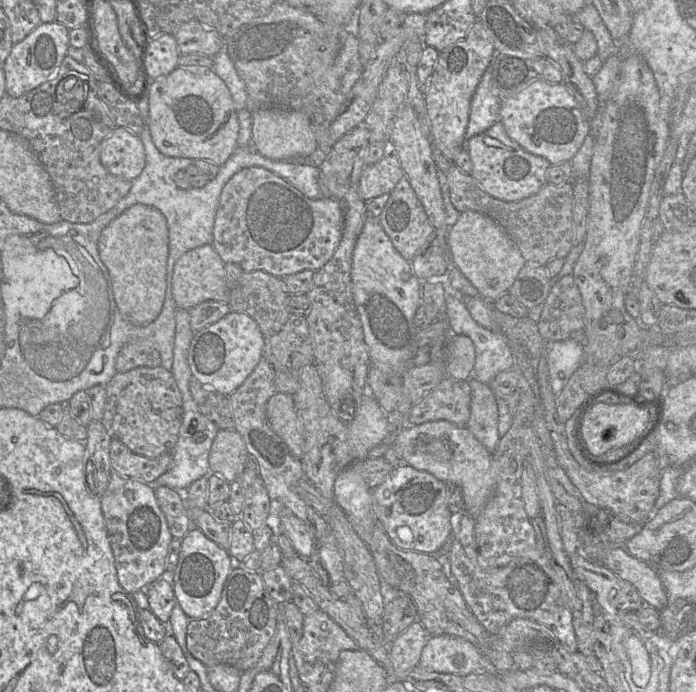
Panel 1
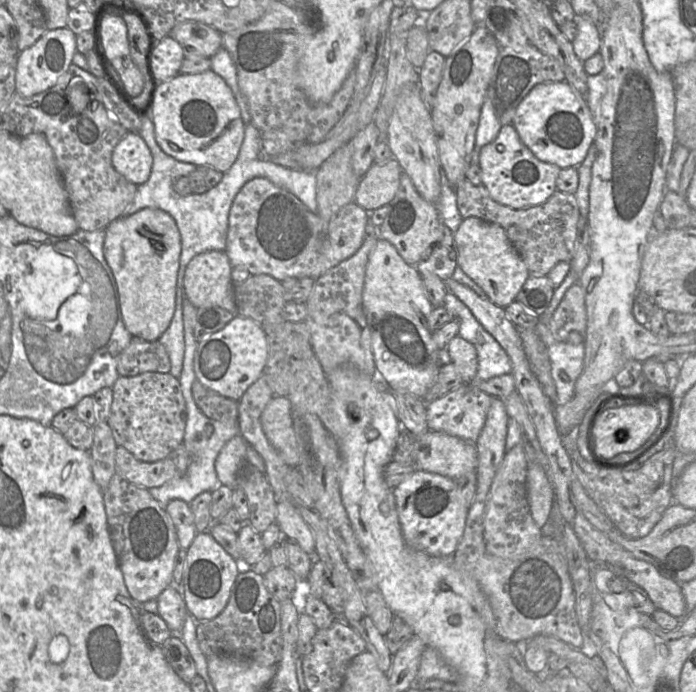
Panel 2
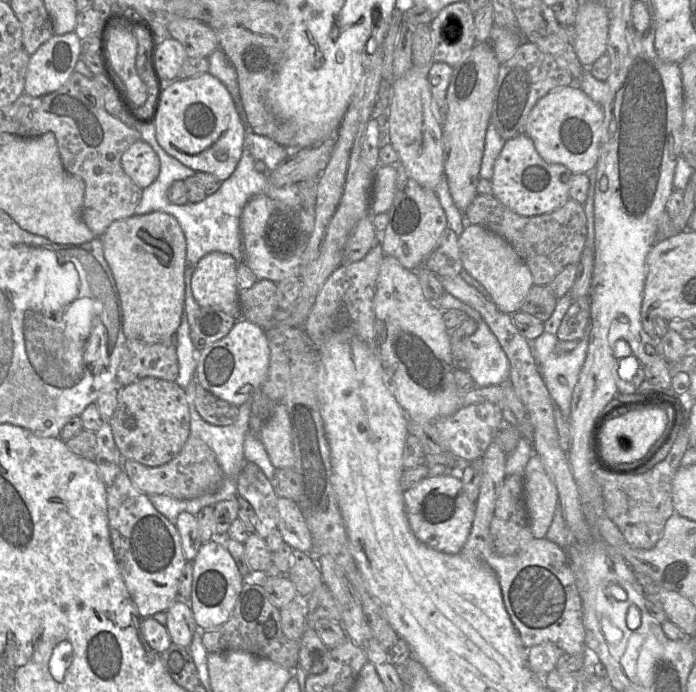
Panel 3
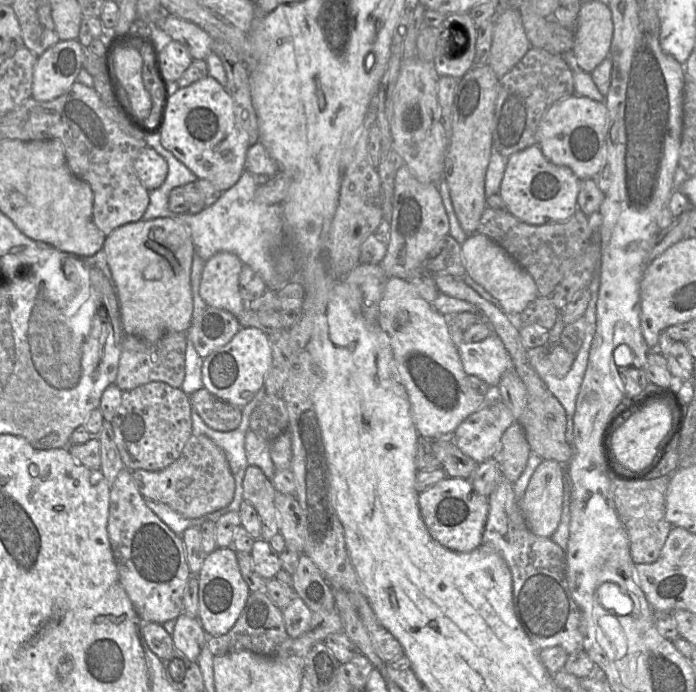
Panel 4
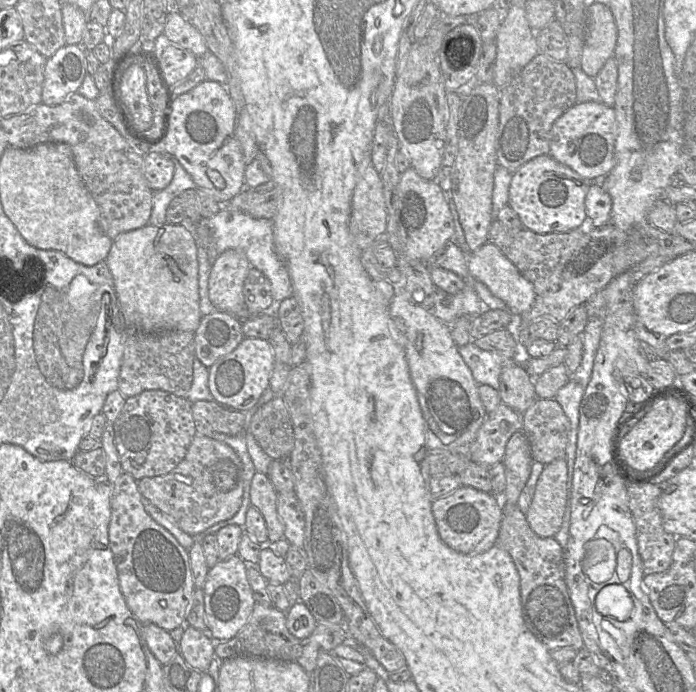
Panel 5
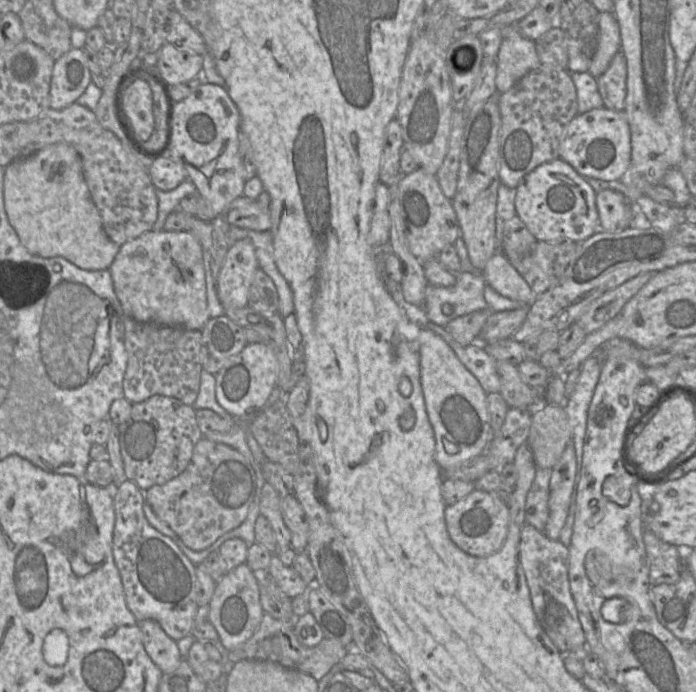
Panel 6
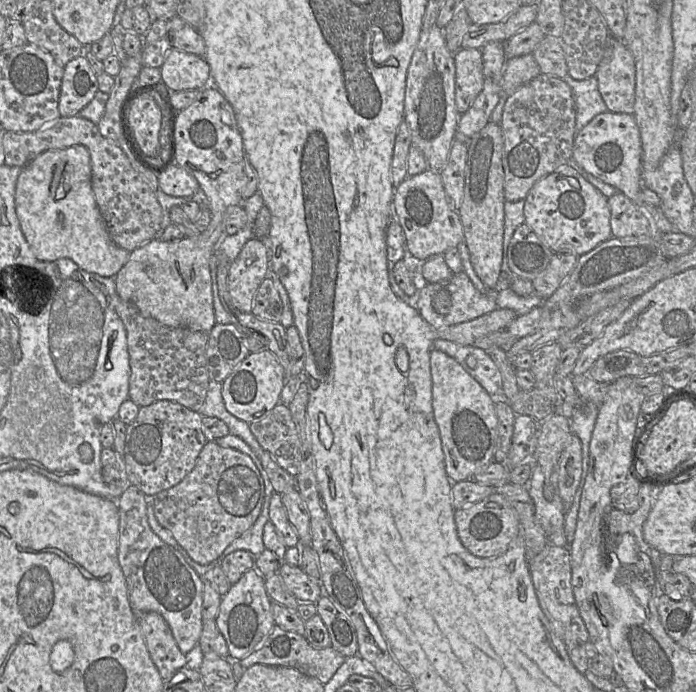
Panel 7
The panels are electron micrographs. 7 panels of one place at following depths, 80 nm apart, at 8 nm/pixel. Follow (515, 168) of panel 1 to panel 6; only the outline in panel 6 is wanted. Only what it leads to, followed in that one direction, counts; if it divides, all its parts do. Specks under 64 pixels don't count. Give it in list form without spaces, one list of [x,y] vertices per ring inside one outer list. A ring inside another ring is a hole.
[[[561,159],[536,167],[515,190],[516,215],[538,241],[568,239],[582,242],[602,231],[599,227],[596,192],[572,166]]]

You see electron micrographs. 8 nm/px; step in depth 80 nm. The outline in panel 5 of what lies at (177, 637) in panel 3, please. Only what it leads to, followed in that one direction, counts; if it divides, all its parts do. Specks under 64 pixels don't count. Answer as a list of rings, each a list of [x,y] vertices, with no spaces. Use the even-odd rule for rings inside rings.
[[[185,625],[180,639],[179,653],[190,667],[200,673],[207,673],[215,657],[215,641],[208,632]]]

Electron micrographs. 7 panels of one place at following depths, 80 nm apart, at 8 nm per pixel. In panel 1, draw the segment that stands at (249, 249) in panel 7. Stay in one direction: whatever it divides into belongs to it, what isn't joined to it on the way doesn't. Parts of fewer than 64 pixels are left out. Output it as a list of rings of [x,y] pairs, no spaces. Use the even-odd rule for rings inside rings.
[[[211,244],[184,253],[174,265],[171,283],[172,295],[177,309],[189,310],[208,300],[228,303],[229,287],[225,263]]]

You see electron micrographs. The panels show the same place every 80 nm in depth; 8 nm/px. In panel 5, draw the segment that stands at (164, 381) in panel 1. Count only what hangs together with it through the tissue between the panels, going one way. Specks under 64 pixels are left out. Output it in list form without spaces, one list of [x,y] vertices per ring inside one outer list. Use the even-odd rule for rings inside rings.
[[[158,389],[127,397],[112,426],[122,470],[137,481],[171,472],[184,459],[197,434],[188,398]]]

